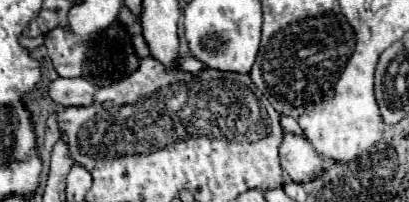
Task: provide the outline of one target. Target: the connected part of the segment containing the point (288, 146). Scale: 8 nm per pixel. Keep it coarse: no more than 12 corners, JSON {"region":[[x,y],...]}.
{"region":[[285,135],[279,155],[295,183],[323,177],[325,161],[303,135]]}

